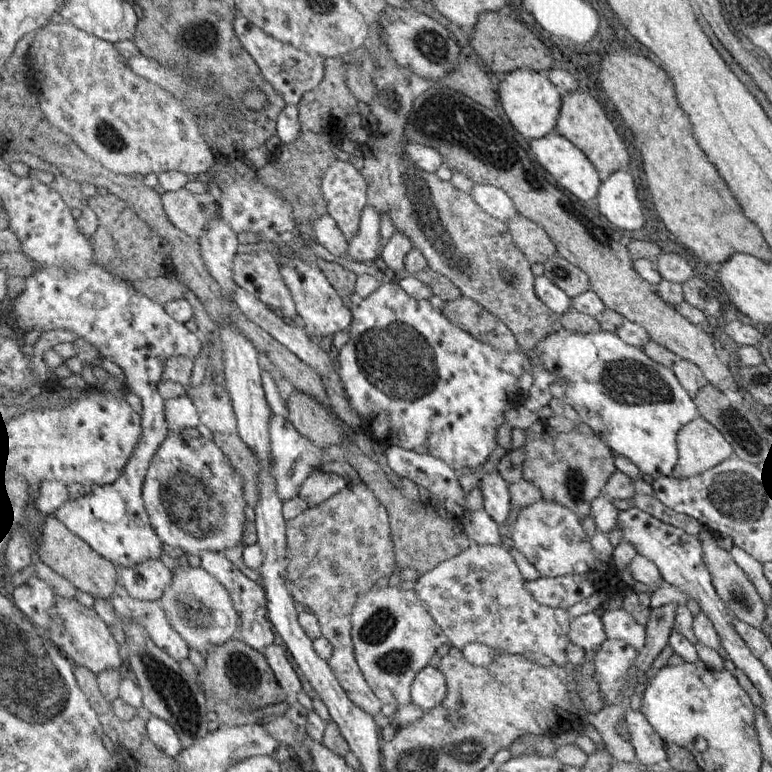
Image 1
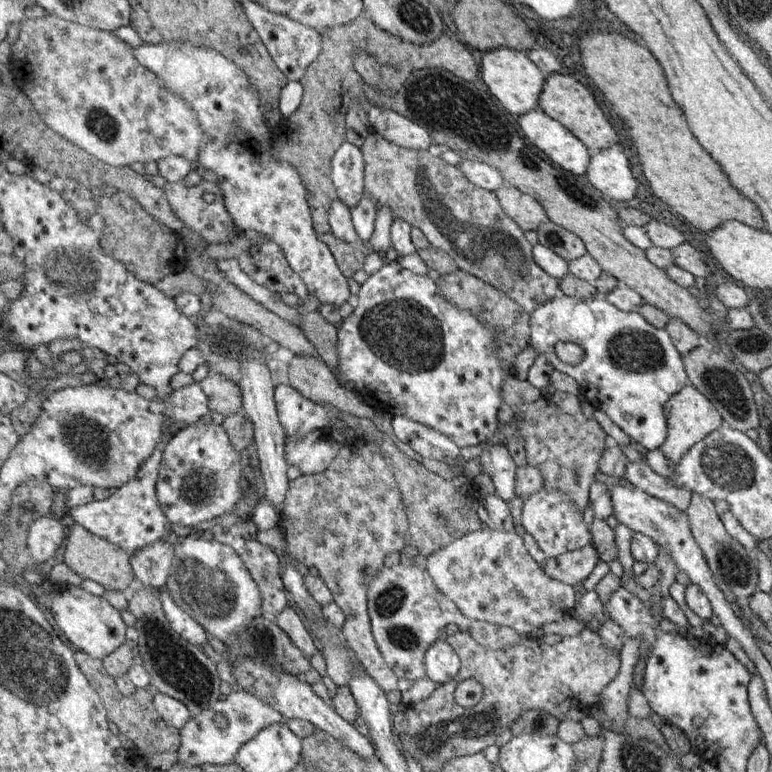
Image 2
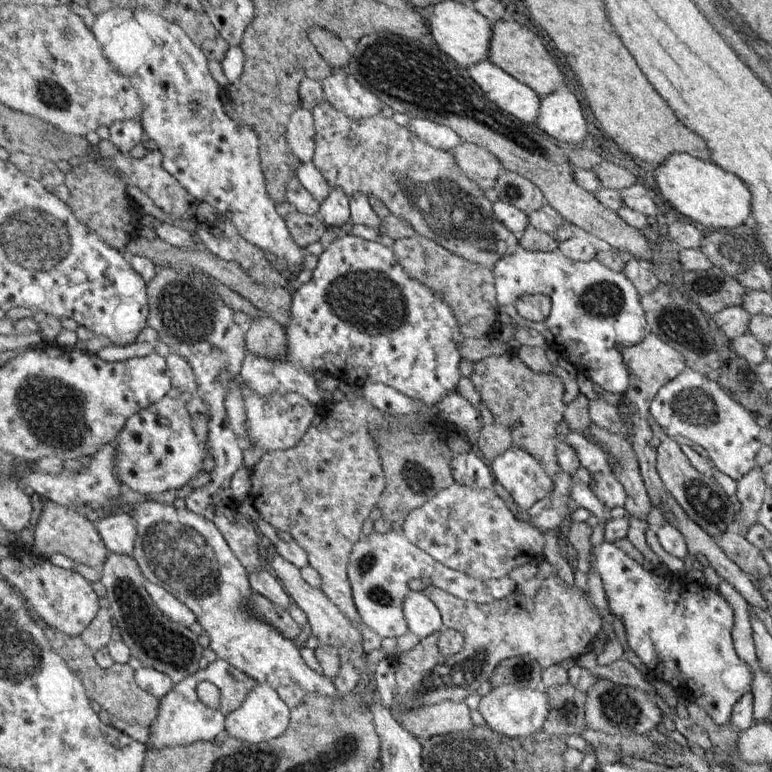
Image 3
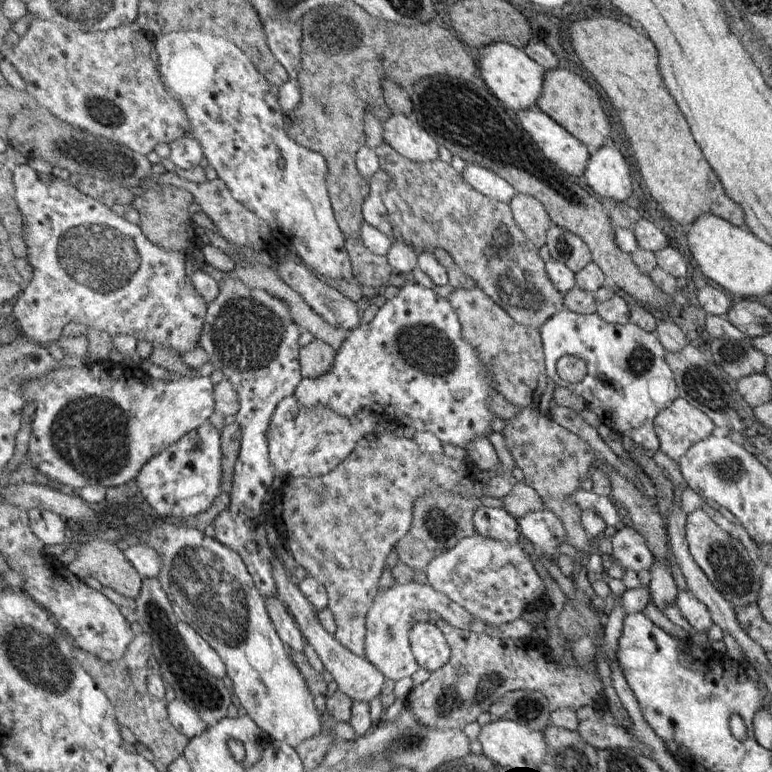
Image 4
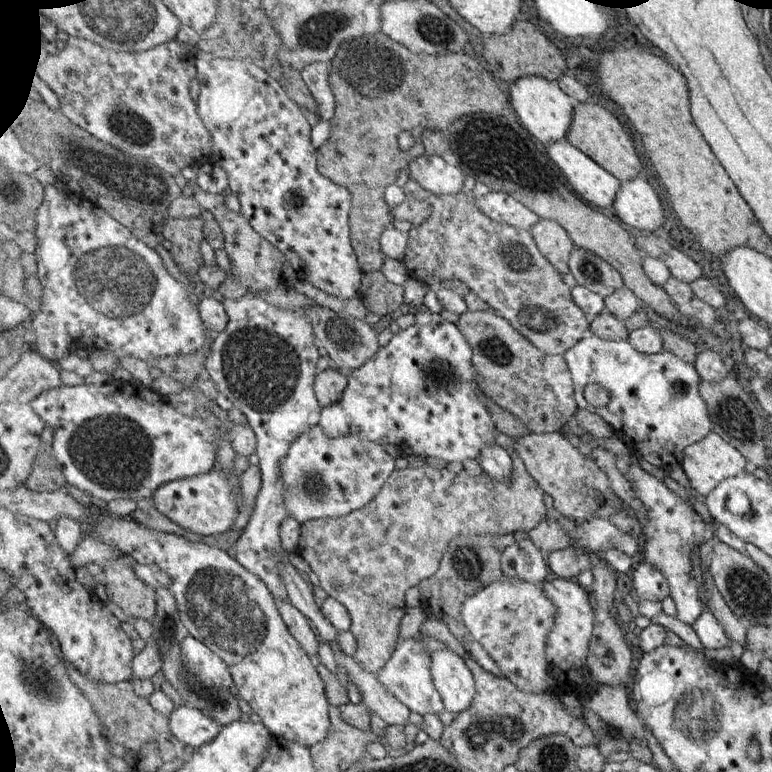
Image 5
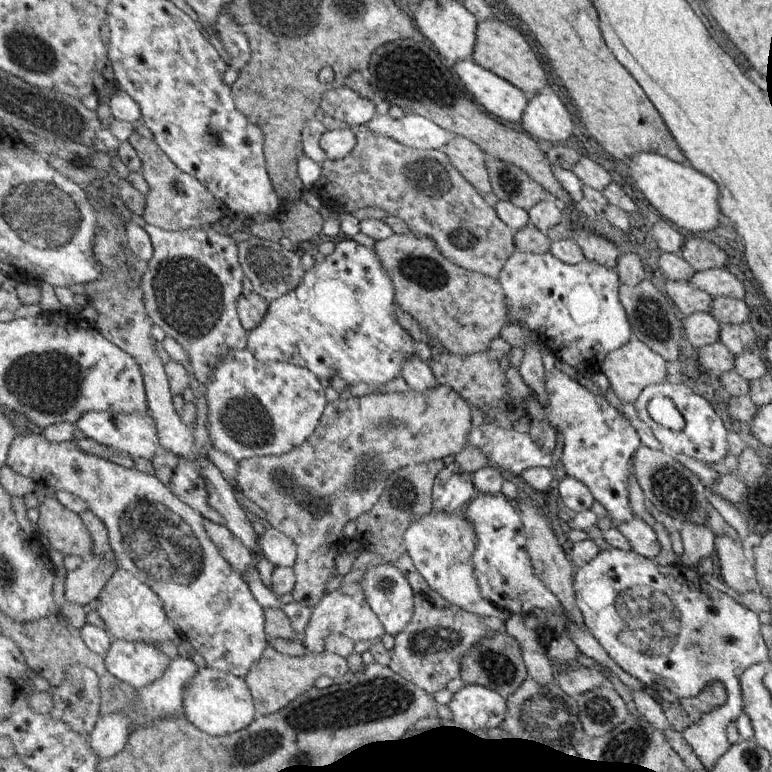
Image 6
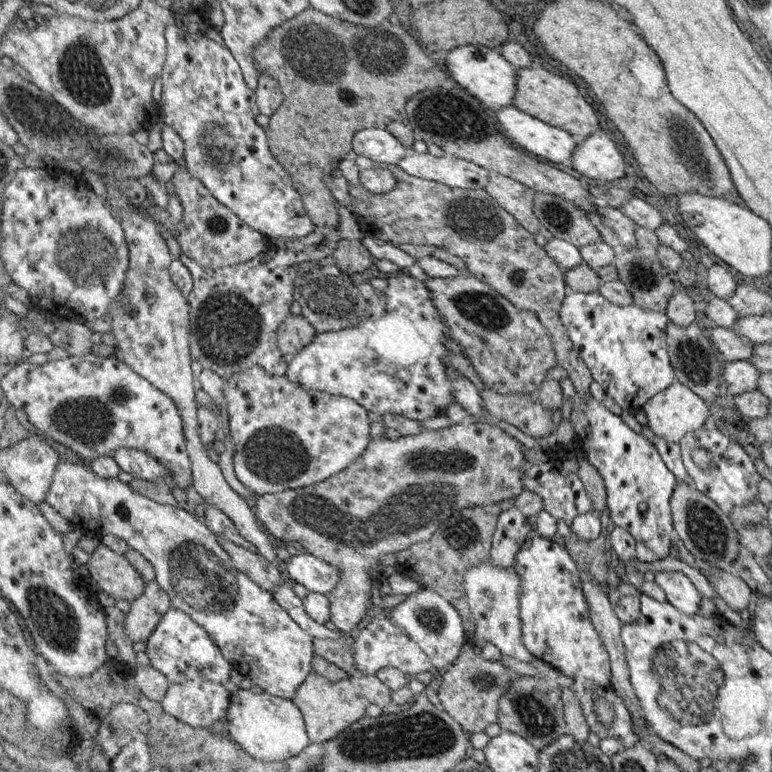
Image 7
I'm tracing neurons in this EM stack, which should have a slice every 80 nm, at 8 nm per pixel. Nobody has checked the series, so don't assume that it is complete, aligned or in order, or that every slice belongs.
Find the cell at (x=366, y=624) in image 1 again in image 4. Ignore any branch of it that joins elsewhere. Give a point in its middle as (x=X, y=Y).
(x=389, y=625)

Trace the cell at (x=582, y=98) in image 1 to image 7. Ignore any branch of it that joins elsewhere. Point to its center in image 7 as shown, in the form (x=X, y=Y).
(x=545, y=95)

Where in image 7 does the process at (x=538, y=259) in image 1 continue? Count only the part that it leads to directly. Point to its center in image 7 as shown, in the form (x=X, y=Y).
(x=516, y=196)

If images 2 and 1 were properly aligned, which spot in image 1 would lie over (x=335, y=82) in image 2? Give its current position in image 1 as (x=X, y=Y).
(x=333, y=109)

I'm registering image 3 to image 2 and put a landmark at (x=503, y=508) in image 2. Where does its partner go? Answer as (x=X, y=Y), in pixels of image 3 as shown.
(x=472, y=458)

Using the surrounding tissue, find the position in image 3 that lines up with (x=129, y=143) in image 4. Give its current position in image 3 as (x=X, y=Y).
(x=70, y=121)

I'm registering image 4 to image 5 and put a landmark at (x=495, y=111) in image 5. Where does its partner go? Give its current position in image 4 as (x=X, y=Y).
(x=459, y=76)

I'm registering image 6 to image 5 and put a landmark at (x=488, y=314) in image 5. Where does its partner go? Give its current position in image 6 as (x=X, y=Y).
(x=412, y=236)

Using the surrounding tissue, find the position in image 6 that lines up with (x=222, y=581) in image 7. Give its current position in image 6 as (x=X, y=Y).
(x=182, y=547)

